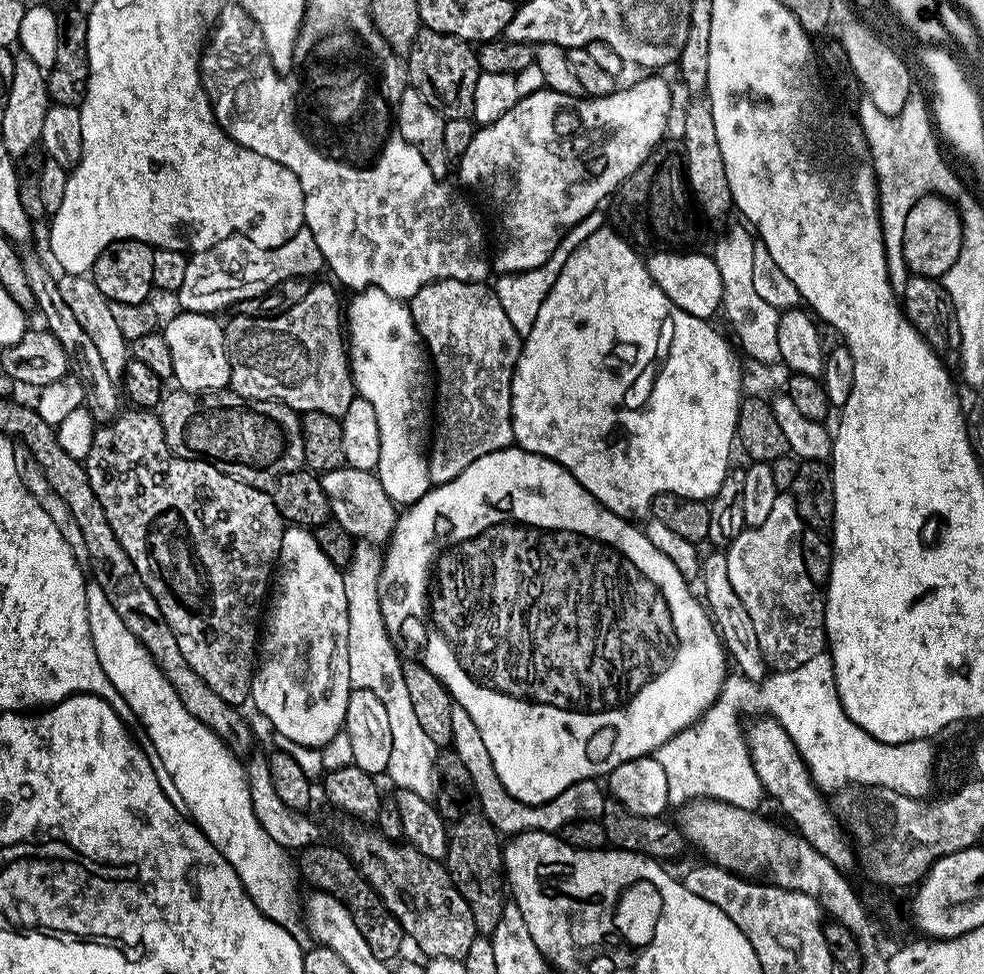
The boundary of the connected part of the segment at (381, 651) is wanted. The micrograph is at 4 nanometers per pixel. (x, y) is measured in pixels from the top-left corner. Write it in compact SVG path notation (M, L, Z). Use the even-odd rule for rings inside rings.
M357 541L348 567L343 569L343 586L346 589L348 618L348 653L350 654L350 682L353 688L370 690L382 698L386 706L386 718L390 718L390 738L393 750L386 771L387 778L396 783L397 789L414 790L422 798L432 800L436 795L436 758L438 749L426 734L415 716L406 691L406 678L401 653L392 635L386 630L386 622L380 610L378 592L380 575L376 573L376 557L381 551L368 541Z

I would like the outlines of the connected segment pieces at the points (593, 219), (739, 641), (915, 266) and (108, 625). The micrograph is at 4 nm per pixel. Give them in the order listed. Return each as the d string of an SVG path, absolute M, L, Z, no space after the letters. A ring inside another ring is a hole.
M597 210L586 214L586 218L582 218L582 222L569 228L554 250L554 254L550 254L550 258L542 266L538 266L534 270L510 272L495 277L497 280L496 284L494 283L494 291L498 302L502 302L502 310L506 310L506 318L510 318L514 330L518 330L521 338L530 334L530 326L534 326L534 318L538 318L538 310L542 310L542 302L546 302L546 294L550 294L554 282L558 282L558 274L562 274L562 266L566 266L566 258L570 258L570 254L574 254L574 250L578 250L578 246L582 246L582 242L586 242L586 238L590 238L590 234L605 227L606 220L602 213L603 211Z
M712 552L702 560L702 581L704 580L704 596L706 607L711 615L712 623L724 641L727 659L736 663L735 671L748 680L757 682L769 675L770 669L762 654L762 646L758 646L758 634L754 634L754 622L750 622L750 614L746 614L746 606L742 606L742 598L734 594L734 586L730 586L730 573L726 571L724 552Z
M924 196L906 214L906 226L902 230L902 250L905 269L913 276L944 278L951 273L958 262L958 254L966 243L963 223L960 220L961 209L951 200L942 196Z
M94 582L89 583L86 590L86 614L90 618L90 638L94 642L94 654L98 654L98 662L102 670L106 670L106 678L110 678L114 690L118 690L118 694L122 694L122 698L128 703L129 713L133 717L136 715L140 719L141 726L148 731L146 739L154 742L154 750L160 759L159 767L166 774L170 774L174 782L174 790L182 794L182 805L187 815L199 828L204 829L206 838L214 842L214 846L223 854L226 862L234 866L254 906L258 906L258 910L266 914L266 918L282 925L296 940L307 941L310 933L302 923L301 901L296 901L297 877L294 875L293 861L291 864L288 861L289 853L282 846L278 846L278 842L274 842L274 838L270 838L266 830L262 830L254 814L248 774L241 757L232 753L222 742L222 738L214 734L214 730L210 730L198 718L194 718L190 710L186 710L174 686L170 686L170 682L164 677L160 667L156 665L155 658L149 654L146 646L142 646L142 642L130 632L126 622L118 618L118 610L114 610L114 606L110 606L110 598L106 598L106 590L102 590L102 586Z

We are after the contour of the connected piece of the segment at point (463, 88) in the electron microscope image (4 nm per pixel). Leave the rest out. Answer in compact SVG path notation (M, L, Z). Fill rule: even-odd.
M421 27L406 54L408 83L416 88L418 94L422 94L422 98L426 98L426 102L430 102L430 106L434 106L434 110L438 110L445 120L467 120L474 110L474 86L478 86L481 73L476 54L477 49L469 41Z

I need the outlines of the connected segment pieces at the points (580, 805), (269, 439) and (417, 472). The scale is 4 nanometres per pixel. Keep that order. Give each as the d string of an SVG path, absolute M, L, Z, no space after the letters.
M453 707L452 725L454 734L452 735L451 747L466 762L466 770L470 770L470 778L474 789L474 796L480 799L479 811L495 826L496 831L501 834L515 834L517 832L550 832L559 833L566 822L575 820L599 820L604 812L606 803L606 792L600 788L595 779L583 780L574 786L566 786L558 798L550 798L550 802L545 804L523 804L518 802L502 786L498 778L498 770L494 770L494 762L490 762L490 754L486 750L486 742L482 742L482 734L478 734L478 726L474 726L474 721L466 710Z
M175 390L176 392L165 395L158 405L158 415L160 418L159 431L162 433L168 449L183 460L204 460L207 464L212 464L218 470L222 470L227 476L238 478L255 488L265 490L271 489L280 475L290 474L305 467L304 462L304 431L300 425L301 417L292 408L287 408L284 404L279 404L276 400L247 400L231 390L221 390L218 392L186 392Z
M360 290L353 296L356 297L346 304L346 328L352 331L350 348L354 353L350 360L352 383L356 385L359 396L374 406L374 414L378 417L380 449L375 474L393 504L415 506L433 487L428 469L428 450L430 433L434 427L434 369L414 326L411 307L405 301L375 290Z

